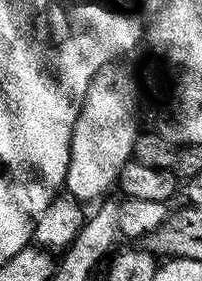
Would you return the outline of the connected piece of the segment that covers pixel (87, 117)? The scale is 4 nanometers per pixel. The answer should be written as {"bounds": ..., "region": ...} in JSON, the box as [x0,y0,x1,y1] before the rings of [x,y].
{"bounds":[64,62,140,203],"region":[[[128,62],[115,64],[107,74],[91,85],[72,133],[70,162],[64,189],[81,203],[94,201],[101,193],[108,192],[110,188],[113,190],[121,169],[131,160],[133,154],[134,143],[140,132],[138,126],[140,81],[135,67]]]}

